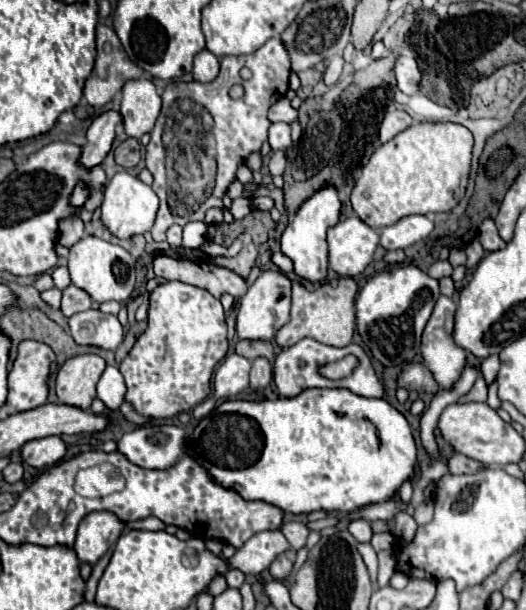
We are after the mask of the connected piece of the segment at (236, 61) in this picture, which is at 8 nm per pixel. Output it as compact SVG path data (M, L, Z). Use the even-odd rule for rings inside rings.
M274 37L264 47L260 47L256 53L240 55L240 57L224 57L220 75L212 83L192 81L192 83L170 83L168 85L168 91L174 91L176 97L190 97L192 101L198 101L214 117L214 137L216 137L216 151L218 151L218 157L216 157L218 159L218 173L216 173L216 187L214 187L212 195L190 217L174 217L170 213L168 205L160 205L156 223L154 223L152 231L150 231L154 241L164 241L168 227L172 227L174 223L186 225L188 221L204 221L204 213L210 207L222 207L222 197L226 195L230 183L236 179L238 165L242 165L248 155L256 153L260 149L260 145L268 139L266 137L268 127L270 127L268 109L278 99L282 99L286 95L288 77L290 77L290 57L286 53L286 45L282 45L280 37ZM242 67L248 67L252 71L252 79L244 81L240 77L240 69ZM234 83L240 83L244 87L244 97L242 99L230 99L228 89Z

